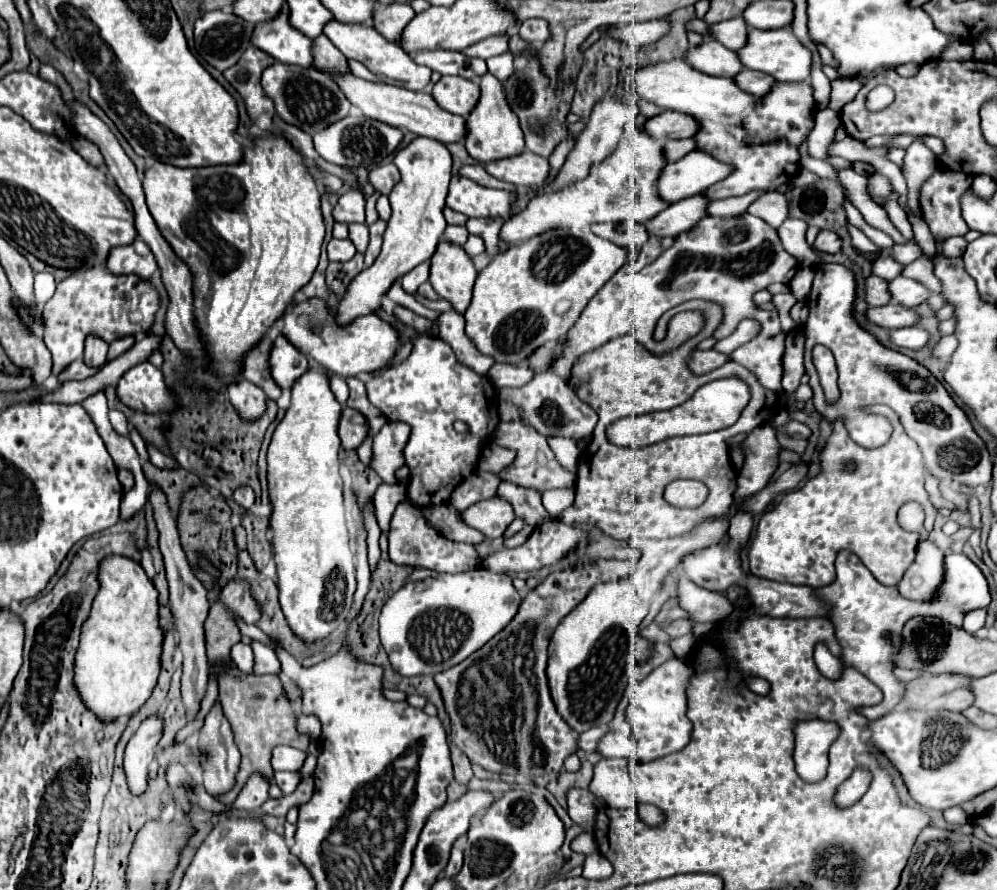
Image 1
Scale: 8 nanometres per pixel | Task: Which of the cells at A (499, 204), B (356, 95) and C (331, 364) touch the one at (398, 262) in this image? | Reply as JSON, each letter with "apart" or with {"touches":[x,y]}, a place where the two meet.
{"A":{"touches":[447,190]},"B":{"touches":[432,137]},"C":{"touches":[353,320]}}

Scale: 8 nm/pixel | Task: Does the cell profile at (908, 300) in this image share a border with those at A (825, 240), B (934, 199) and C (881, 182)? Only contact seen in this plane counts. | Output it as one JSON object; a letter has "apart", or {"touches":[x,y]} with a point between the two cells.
{"A":"apart","B":"apart","C":"apart"}

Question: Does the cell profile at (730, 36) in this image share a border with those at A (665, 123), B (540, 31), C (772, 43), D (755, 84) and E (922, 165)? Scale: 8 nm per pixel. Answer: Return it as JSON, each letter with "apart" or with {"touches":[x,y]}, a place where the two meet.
{"A":"apart","B":"apart","C":{"touches":[745,41]},"D":"apart","E":"apart"}

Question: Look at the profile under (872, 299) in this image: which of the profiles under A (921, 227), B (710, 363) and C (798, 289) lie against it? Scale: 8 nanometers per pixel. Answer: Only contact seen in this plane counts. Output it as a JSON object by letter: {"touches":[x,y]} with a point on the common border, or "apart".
{"A":"apart","B":"apart","C":"apart"}

